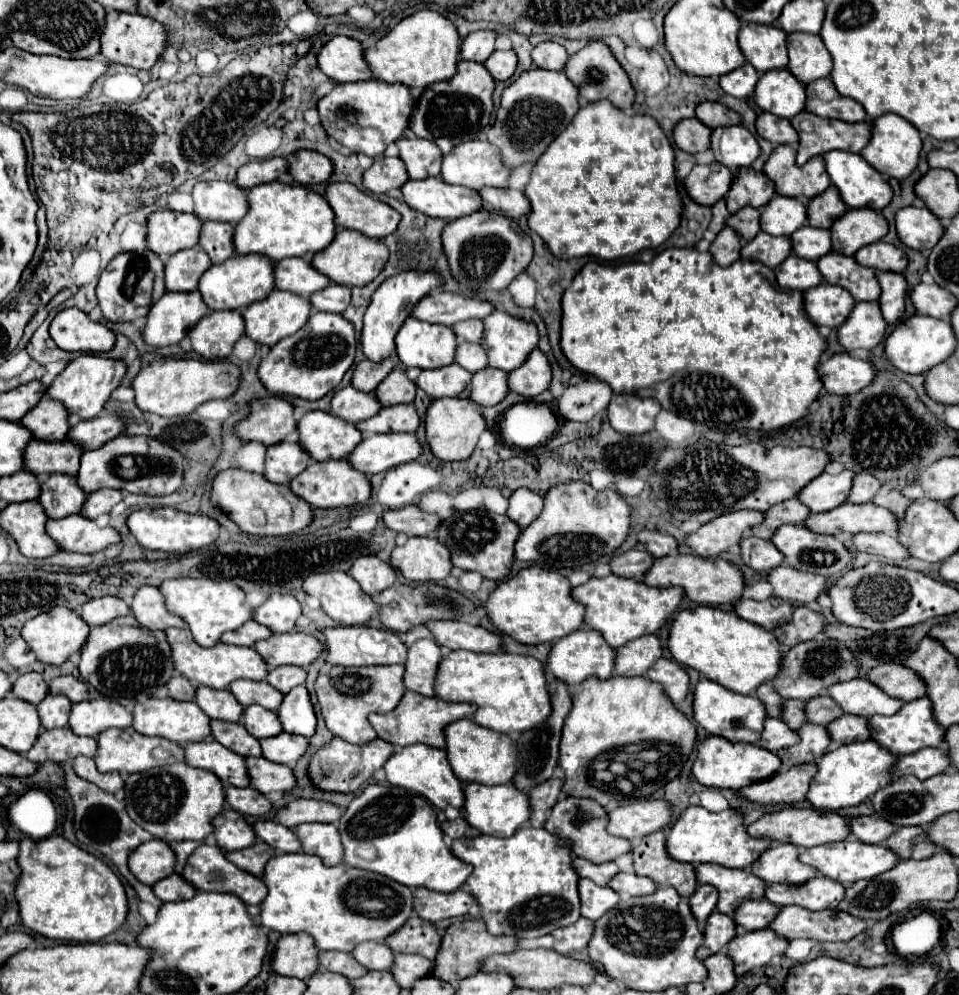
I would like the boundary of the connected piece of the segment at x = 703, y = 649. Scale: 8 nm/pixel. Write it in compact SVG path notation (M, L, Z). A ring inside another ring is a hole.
M707 605L685 609L675 615L669 633L669 651L681 665L693 667L719 685L741 695L753 695L757 685L773 681L773 677L781 673L783 663L781 643L773 631L745 621L733 611Z

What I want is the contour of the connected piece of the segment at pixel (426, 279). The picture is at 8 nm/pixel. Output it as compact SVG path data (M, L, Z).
M399 273L397 277L389 277L389 281L385 281L377 293L373 293L373 301L365 313L365 325L361 331L361 349L365 353L365 357L369 361L385 361L387 357L393 355L395 351L395 335L397 329L403 325L403 321L409 317L411 307L425 295L431 291L437 291L441 285L441 277L437 277L437 273Z

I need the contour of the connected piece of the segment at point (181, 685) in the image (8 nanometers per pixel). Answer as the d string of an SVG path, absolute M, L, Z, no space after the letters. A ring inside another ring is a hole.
M175 675L173 679L169 679L167 687L169 687L169 695L173 699L179 699L179 701L193 701L195 699L195 687L183 675Z

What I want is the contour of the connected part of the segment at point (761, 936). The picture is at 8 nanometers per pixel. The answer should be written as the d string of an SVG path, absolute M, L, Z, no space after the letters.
M757 929L737 935L729 943L729 957L735 961L735 973L745 975L755 967L767 965L773 957L783 955L789 947L785 937L777 935L773 929Z

